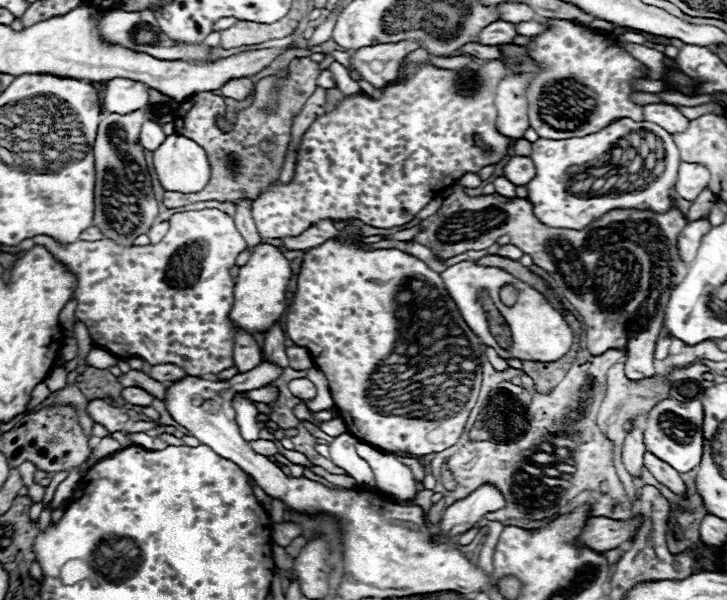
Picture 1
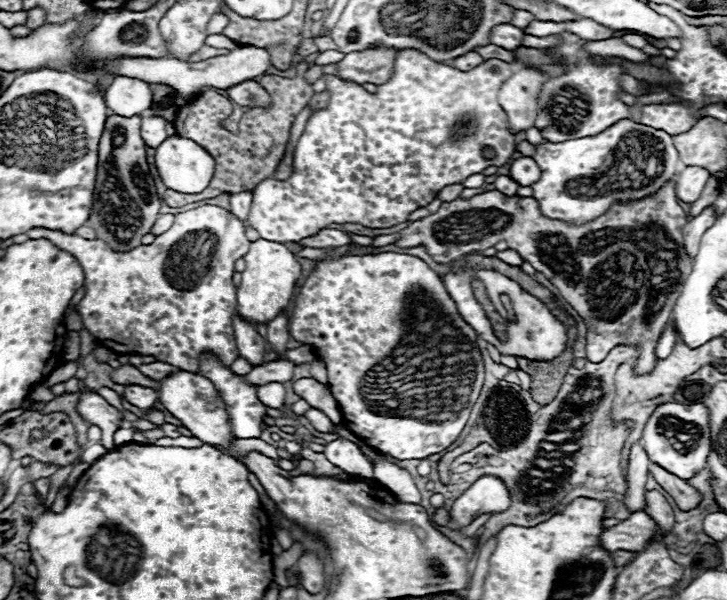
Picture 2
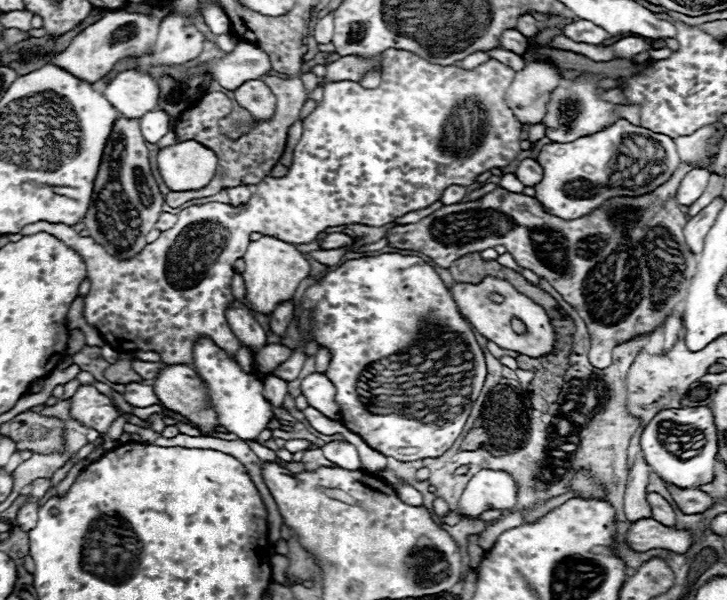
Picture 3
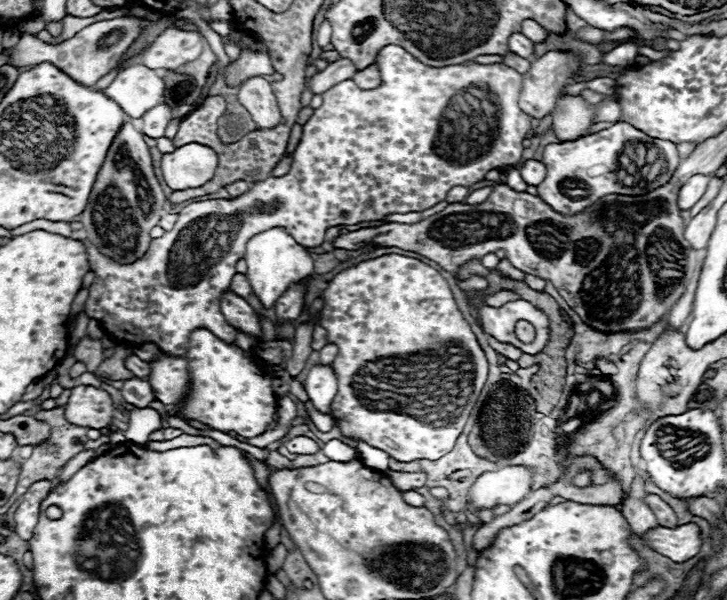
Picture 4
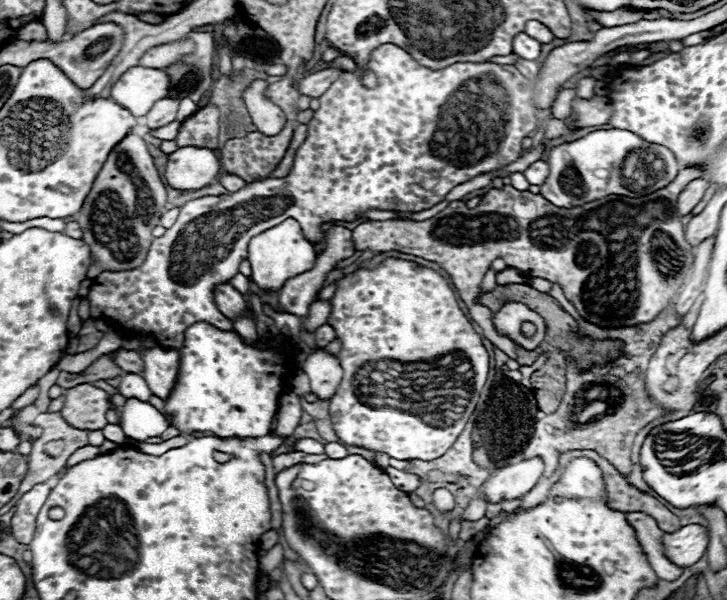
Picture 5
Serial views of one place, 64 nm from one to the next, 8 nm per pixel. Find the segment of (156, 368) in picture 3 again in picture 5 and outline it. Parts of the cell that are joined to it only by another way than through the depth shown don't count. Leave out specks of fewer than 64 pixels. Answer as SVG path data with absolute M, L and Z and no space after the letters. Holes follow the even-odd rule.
M120 350L118 356L116 356L116 364L124 372L134 372L134 374L142 374L144 372L144 362L142 362L140 354L132 352L132 350Z

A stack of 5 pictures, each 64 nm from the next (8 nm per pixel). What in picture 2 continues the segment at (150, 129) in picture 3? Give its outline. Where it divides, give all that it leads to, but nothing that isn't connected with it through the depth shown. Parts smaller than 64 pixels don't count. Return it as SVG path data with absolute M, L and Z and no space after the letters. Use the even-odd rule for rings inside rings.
M142 118L142 140L150 148L158 148L166 140L166 120L164 118Z

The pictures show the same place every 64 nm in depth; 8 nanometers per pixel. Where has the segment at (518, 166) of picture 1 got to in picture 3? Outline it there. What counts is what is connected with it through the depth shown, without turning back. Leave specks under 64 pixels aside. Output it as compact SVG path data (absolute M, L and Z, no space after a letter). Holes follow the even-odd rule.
M526 158L526 160L522 160L522 162L518 164L518 168L516 168L514 174L516 174L516 178L518 178L524 186L534 186L534 184L538 184L538 180L542 180L544 170L542 170L542 166L540 166L536 160Z

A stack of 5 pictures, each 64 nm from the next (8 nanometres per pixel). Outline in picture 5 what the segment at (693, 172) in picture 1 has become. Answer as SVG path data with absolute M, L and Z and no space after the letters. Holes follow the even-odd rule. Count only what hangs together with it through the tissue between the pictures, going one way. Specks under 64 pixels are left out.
M704 178L692 180L692 182L680 192L680 196L678 196L678 204L676 204L678 214L680 214L680 216L690 214L690 210L702 200L706 188L708 188L708 180L704 180Z

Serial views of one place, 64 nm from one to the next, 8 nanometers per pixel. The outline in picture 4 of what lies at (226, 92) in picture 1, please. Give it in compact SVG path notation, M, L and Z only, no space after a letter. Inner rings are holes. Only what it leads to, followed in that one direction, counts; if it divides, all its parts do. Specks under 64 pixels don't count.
M262 76L246 80L238 90L238 100L260 128L274 128L280 122L276 96L272 94L270 82Z

